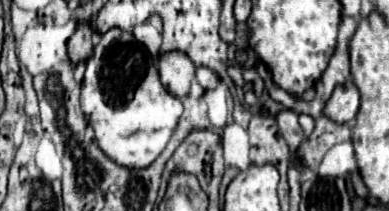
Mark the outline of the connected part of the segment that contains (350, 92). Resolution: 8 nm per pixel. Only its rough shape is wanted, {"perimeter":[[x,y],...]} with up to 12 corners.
{"perimeter":[[352,80],[334,88],[324,116],[338,124],[354,120],[360,92]]}

